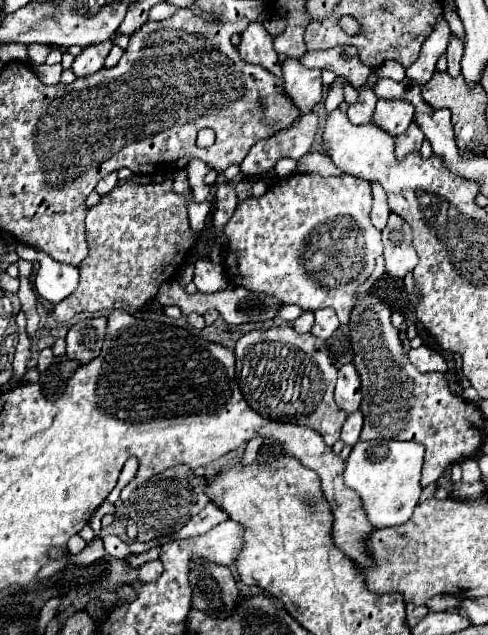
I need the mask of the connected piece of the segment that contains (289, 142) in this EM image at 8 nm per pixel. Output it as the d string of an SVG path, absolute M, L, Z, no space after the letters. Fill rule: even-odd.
M314 111L302 113L288 129L278 131L278 135L272 135L268 139L260 139L240 163L240 171L246 177L262 175L270 171L282 157L300 159L304 153L310 151L310 145L314 143L318 129L320 129L318 113Z

